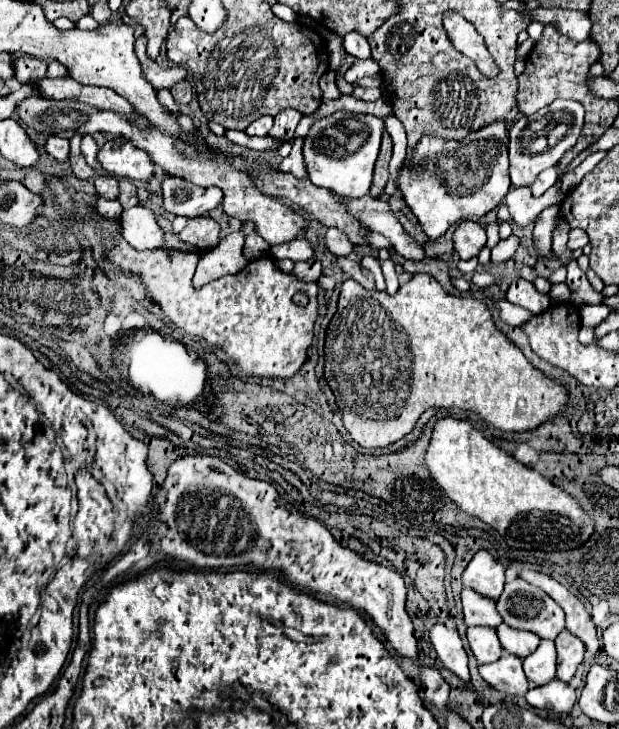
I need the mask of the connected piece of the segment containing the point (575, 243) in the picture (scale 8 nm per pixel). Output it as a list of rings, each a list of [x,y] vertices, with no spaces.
[[[571,229],[569,232],[568,248],[572,251],[576,249],[582,249],[589,243],[589,237],[587,233],[581,229]]]

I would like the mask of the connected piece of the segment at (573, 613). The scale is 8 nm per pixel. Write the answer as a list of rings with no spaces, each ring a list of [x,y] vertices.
[[[524,569],[520,573],[520,577],[526,579],[528,583],[532,583],[534,587],[540,587],[542,591],[546,591],[564,609],[566,629],[570,633],[574,633],[578,639],[582,639],[582,643],[586,645],[586,649],[590,653],[596,653],[600,649],[600,643],[598,643],[598,637],[596,637],[596,625],[594,625],[592,617],[588,615],[588,611],[584,609],[584,605],[578,597],[574,597],[564,585],[554,581],[550,575]]]

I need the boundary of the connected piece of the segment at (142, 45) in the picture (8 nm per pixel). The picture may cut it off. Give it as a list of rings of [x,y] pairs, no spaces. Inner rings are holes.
[[[138,37],[136,39],[136,55],[138,55],[138,61],[142,65],[142,71],[144,71],[144,77],[156,87],[156,89],[162,89],[162,87],[172,87],[176,85],[178,81],[186,79],[186,69],[184,67],[174,67],[174,69],[160,69],[148,55],[146,55],[146,37]]]

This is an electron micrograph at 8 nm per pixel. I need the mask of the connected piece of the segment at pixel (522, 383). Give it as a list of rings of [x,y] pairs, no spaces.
[[[416,273],[412,275],[410,281],[406,281],[404,285],[400,285],[398,293],[392,297],[386,291],[366,291],[360,283],[346,279],[340,287],[340,297],[338,297],[338,309],[334,319],[330,321],[328,329],[326,329],[326,343],[324,343],[324,377],[326,383],[330,385],[332,393],[336,395],[336,403],[338,409],[344,417],[344,427],[348,429],[350,437],[360,443],[362,447],[386,447],[388,443],[402,439],[406,433],[412,431],[414,423],[418,421],[418,417],[428,409],[428,407],[460,407],[460,409],[468,409],[478,413],[480,417],[484,417],[486,423],[492,423],[494,427],[502,429],[502,431],[528,431],[538,427],[540,423],[544,423],[546,419],[554,417],[558,411],[564,409],[568,395],[566,389],[562,389],[556,381],[548,379],[546,375],[542,375],[536,367],[532,367],[532,363],[524,357],[524,353],[512,343],[508,341],[494,325],[492,321],[492,313],[488,309],[488,305],[484,305],[478,299],[462,299],[462,297],[454,297],[450,293],[446,293],[442,289],[442,285],[428,273]]]

